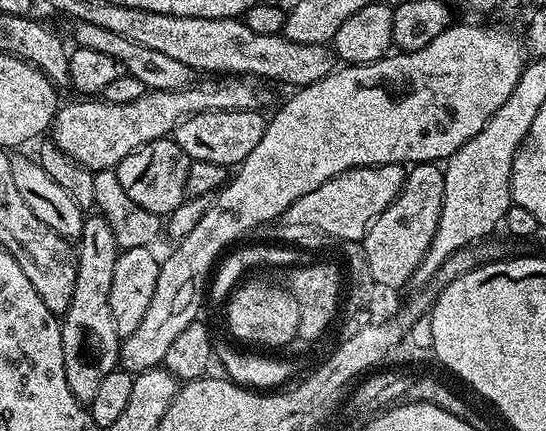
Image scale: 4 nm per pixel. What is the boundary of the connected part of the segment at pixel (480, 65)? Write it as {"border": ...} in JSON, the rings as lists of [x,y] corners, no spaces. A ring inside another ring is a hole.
{"border":[[[496,25],[448,26],[438,39],[426,43],[413,53],[403,51],[365,65],[345,64],[333,68],[322,79],[309,85],[299,86],[296,93],[273,117],[267,118],[264,134],[258,147],[240,162],[238,172],[213,196],[212,205],[198,219],[194,231],[171,247],[172,255],[164,257],[158,271],[158,283],[142,323],[129,337],[120,343],[120,365],[135,375],[148,369],[163,366],[166,351],[174,338],[190,327],[200,316],[200,308],[206,305],[206,290],[218,262],[226,251],[231,250],[255,225],[283,218],[284,212],[302,195],[310,195],[314,187],[322,187],[330,179],[358,167],[371,165],[402,165],[411,167],[421,163],[440,163],[452,157],[462,143],[470,143],[486,123],[490,115],[510,99],[514,87],[526,64],[526,50],[519,36]]]}

